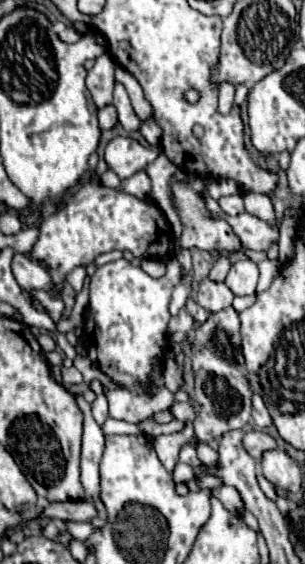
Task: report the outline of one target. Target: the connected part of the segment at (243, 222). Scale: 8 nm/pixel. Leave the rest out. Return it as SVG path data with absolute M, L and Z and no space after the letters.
M203 193L207 208L225 219L232 225L232 229L236 231L236 235L242 239L242 245L248 247L248 249L254 249L254 251L268 251L272 243L278 243L278 227L276 225L270 225L254 215L248 215L248 213L242 213L242 215L236 215L232 217L226 215L220 208L218 202L211 198L208 193Z

